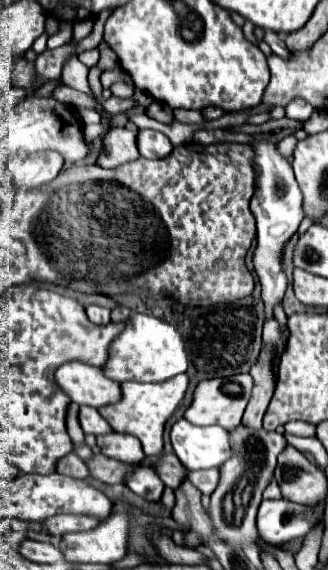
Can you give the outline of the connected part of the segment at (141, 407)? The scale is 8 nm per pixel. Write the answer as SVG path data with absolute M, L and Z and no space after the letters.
M179 374L165 382L123 382L121 400L117 404L99 408L99 412L113 430L137 436L147 456L159 456L163 450L163 426L169 420L169 416L175 412L175 408L181 404L185 390L187 390L185 374Z

